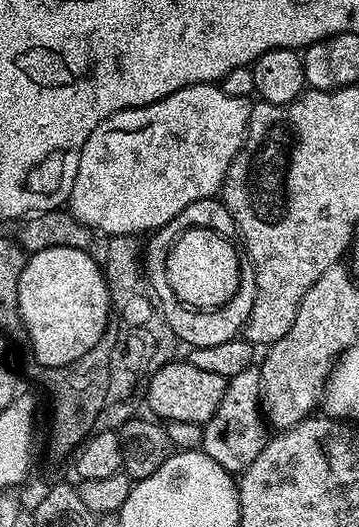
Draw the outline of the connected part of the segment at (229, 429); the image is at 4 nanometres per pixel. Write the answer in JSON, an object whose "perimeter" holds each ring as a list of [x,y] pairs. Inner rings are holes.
{"perimeter":[[[252,364],[228,379],[221,405],[200,431],[200,449],[229,473],[241,474],[266,444],[267,433],[261,415],[261,403],[259,367]]]}

